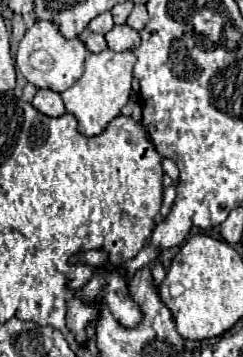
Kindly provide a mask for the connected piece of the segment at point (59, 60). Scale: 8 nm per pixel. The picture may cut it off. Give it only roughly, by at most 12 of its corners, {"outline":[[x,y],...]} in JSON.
{"outline":[[52,21],[20,39],[16,67],[62,93],[84,73],[88,49]]}

